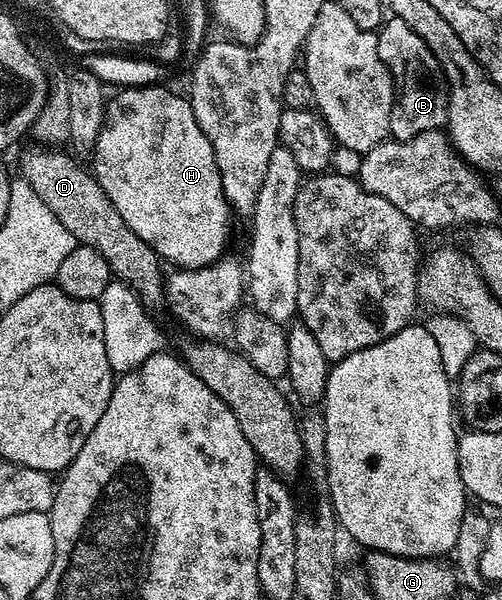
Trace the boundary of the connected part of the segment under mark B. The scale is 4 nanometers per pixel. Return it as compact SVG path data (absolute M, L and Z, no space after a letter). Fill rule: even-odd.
M386 17L376 31L379 60L393 77L393 107L391 108L390 135L396 141L411 140L421 132L442 129L448 123L449 88L439 68L439 60L431 56L431 48L403 24L401 18Z

